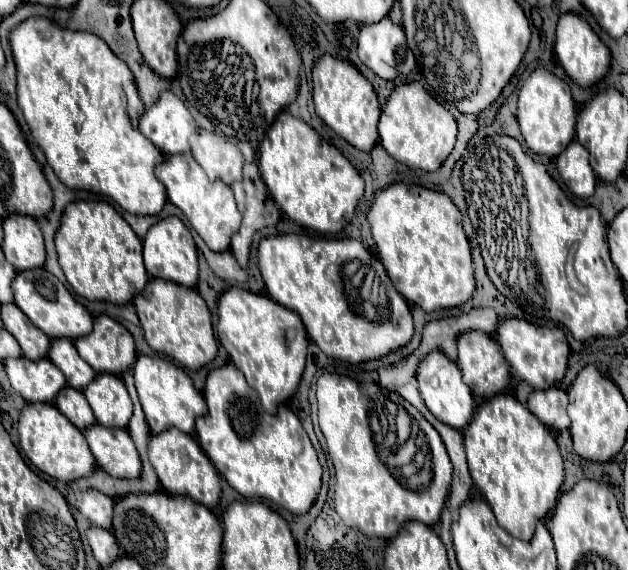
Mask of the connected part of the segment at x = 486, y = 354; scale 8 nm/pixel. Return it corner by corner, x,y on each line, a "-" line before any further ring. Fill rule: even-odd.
466,332
458,338
458,366
474,396
492,398
510,386
510,364
504,360
498,342
484,332

